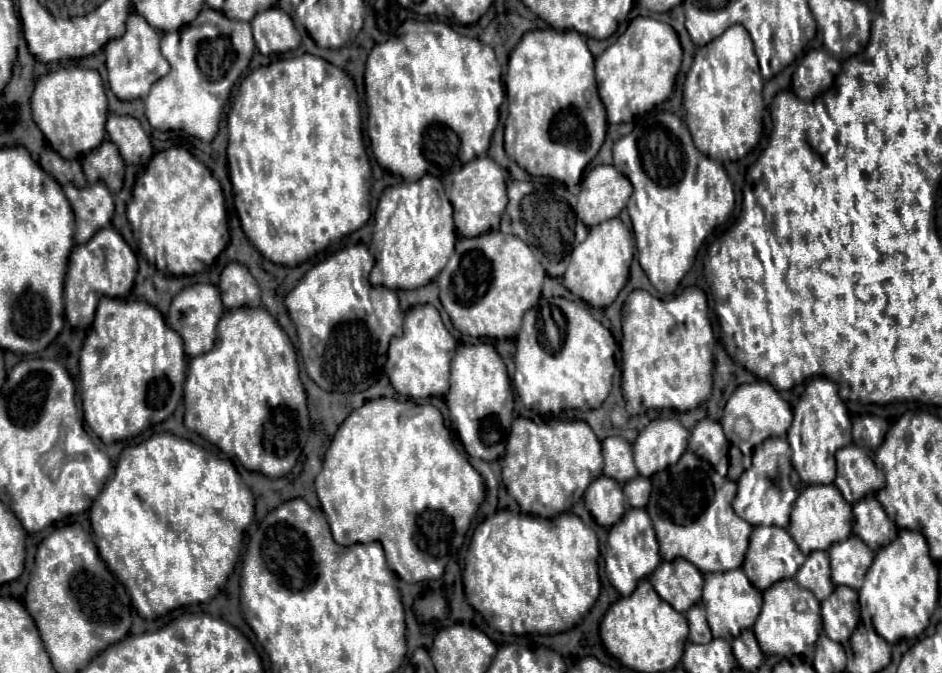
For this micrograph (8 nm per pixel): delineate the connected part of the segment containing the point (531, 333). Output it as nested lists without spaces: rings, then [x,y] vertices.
[[[558,298],[556,305],[566,319],[566,335],[558,353],[548,351],[540,343],[540,329],[536,327],[538,309],[530,309],[524,315],[522,329],[515,337],[516,375],[514,389],[522,403],[536,413],[560,413],[562,409],[596,409],[608,397],[616,372],[616,341],[612,333],[602,327],[592,315],[590,307],[582,301]]]

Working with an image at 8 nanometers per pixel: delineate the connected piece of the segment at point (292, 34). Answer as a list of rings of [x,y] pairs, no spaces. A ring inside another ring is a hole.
[[[278,7],[260,11],[250,21],[250,25],[254,31],[258,51],[260,43],[268,45],[268,53],[286,53],[300,45],[300,33],[296,31],[290,15]]]

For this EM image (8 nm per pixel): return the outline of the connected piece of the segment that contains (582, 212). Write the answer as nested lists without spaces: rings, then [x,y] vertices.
[[[596,165],[580,181],[576,215],[588,227],[598,225],[600,221],[606,221],[606,219],[612,219],[612,217],[619,217],[620,212],[626,210],[630,195],[632,195],[630,181],[622,173],[618,173],[612,165]]]

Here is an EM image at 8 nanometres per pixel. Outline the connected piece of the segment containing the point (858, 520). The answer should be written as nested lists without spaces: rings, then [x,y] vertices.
[[[876,497],[860,499],[852,507],[854,507],[852,533],[858,535],[870,549],[876,551],[896,537],[893,536],[896,532],[895,525],[888,519],[884,507],[876,501]]]

